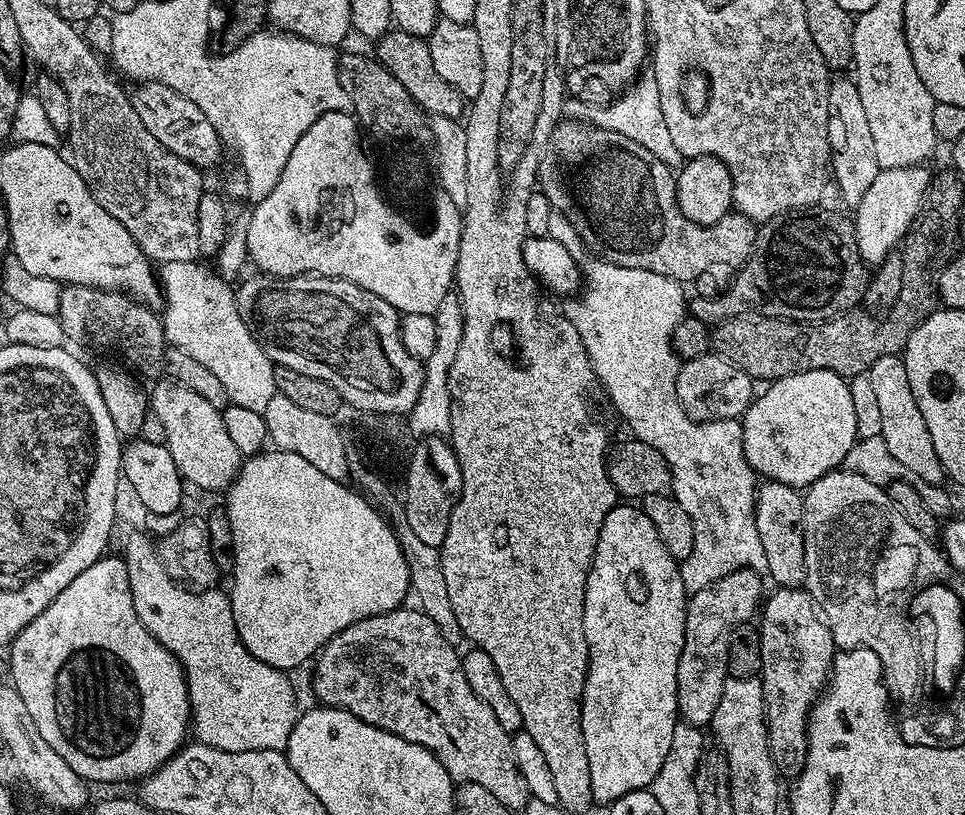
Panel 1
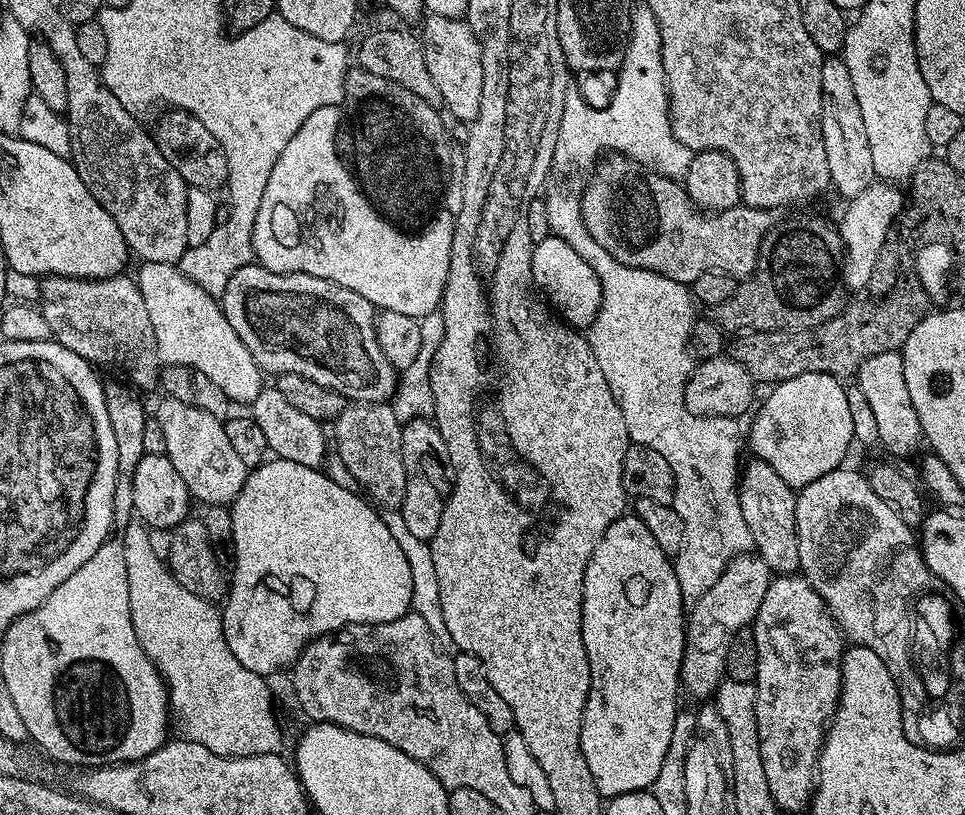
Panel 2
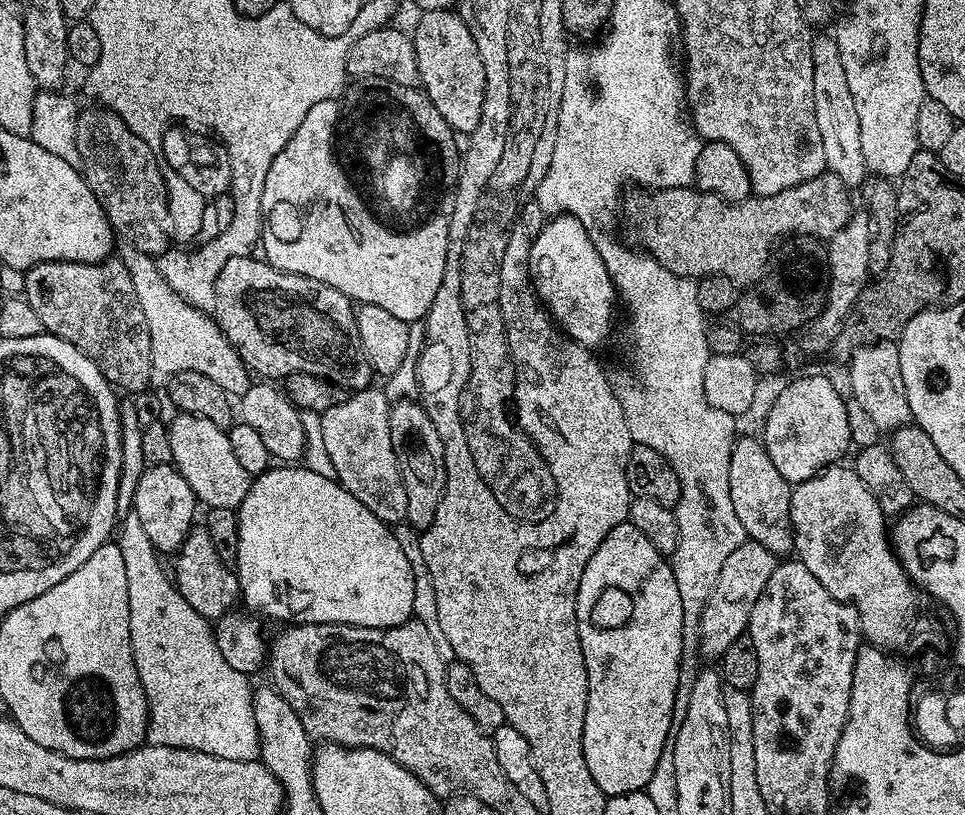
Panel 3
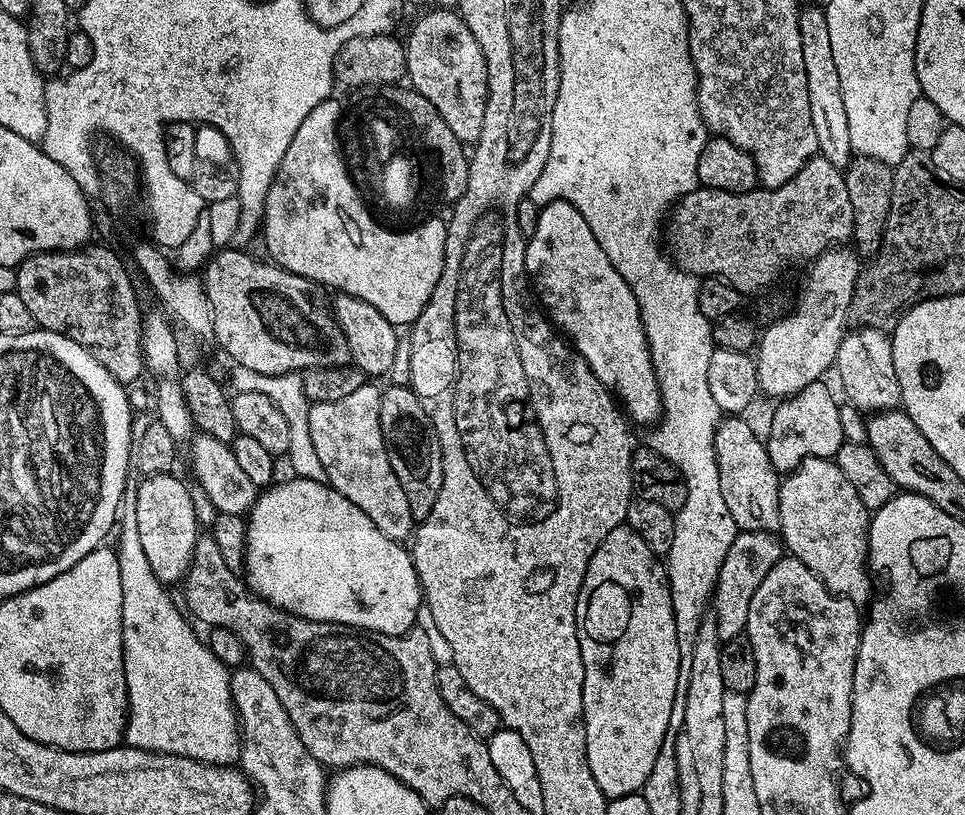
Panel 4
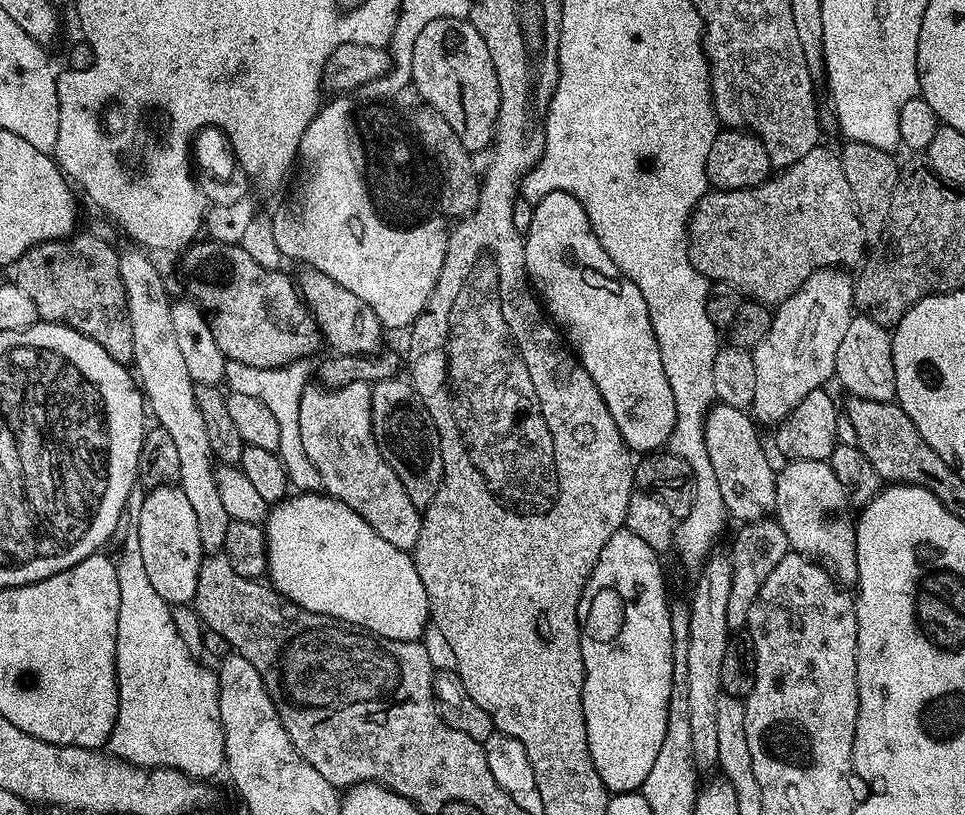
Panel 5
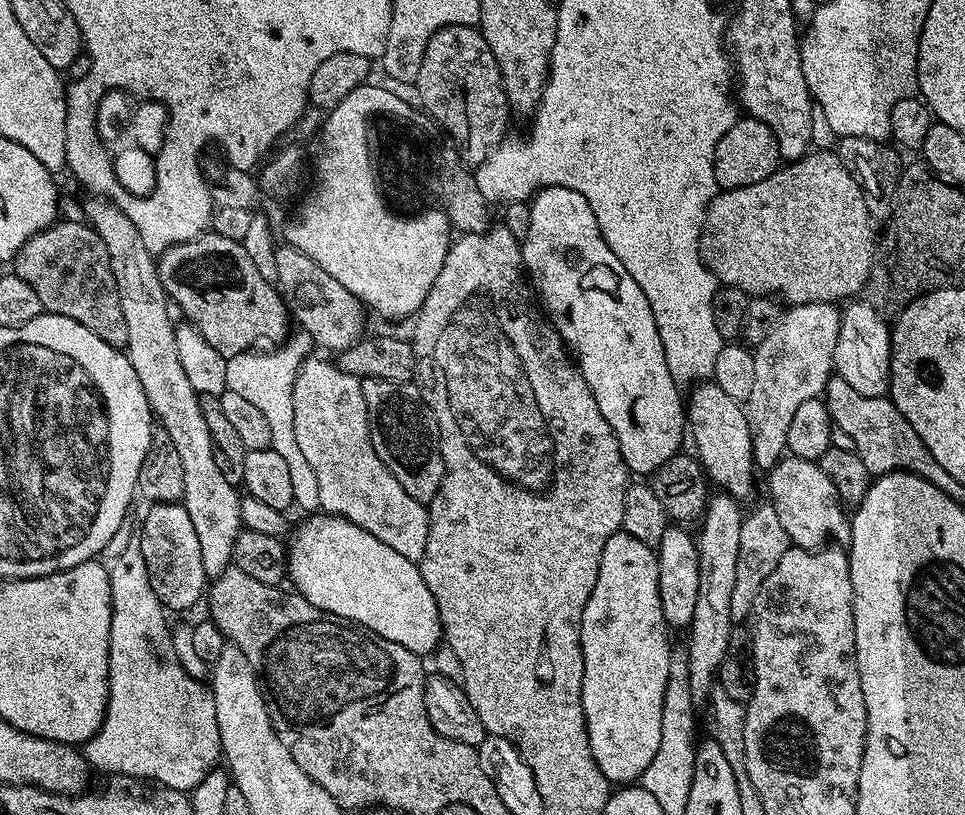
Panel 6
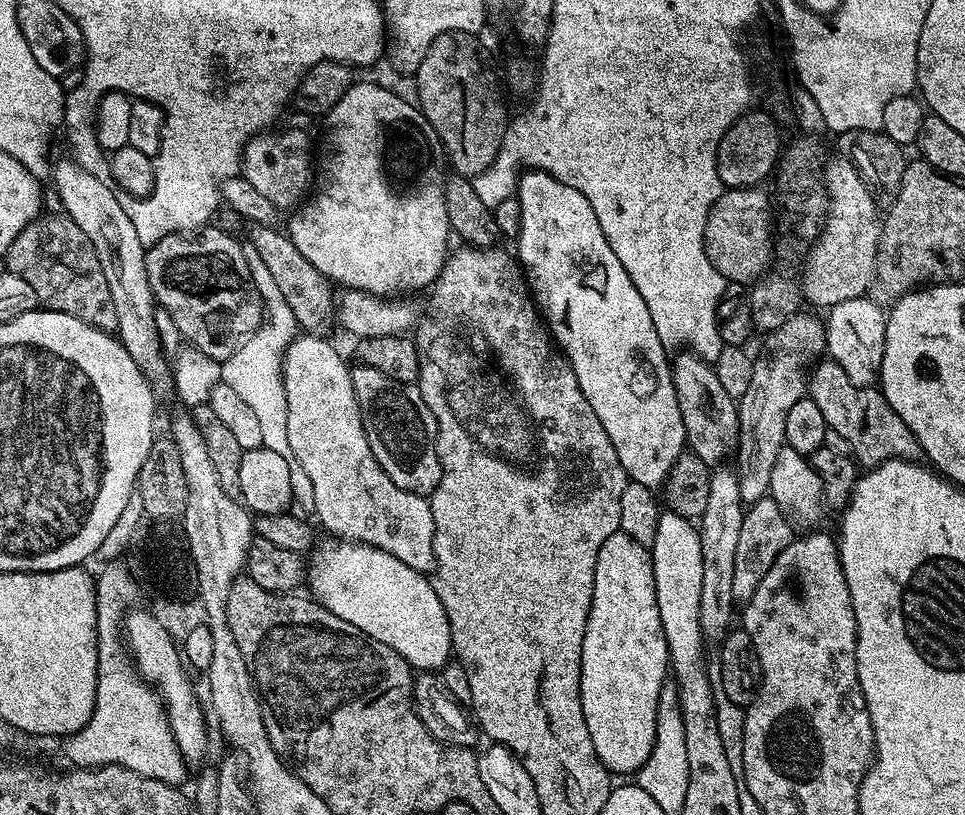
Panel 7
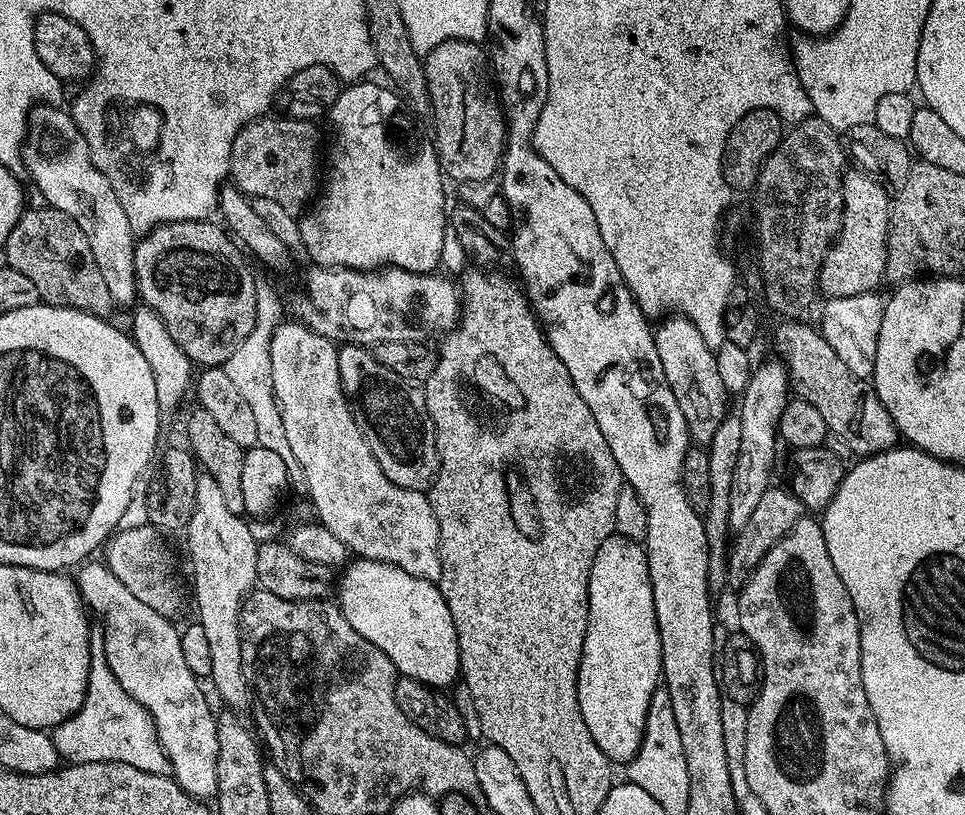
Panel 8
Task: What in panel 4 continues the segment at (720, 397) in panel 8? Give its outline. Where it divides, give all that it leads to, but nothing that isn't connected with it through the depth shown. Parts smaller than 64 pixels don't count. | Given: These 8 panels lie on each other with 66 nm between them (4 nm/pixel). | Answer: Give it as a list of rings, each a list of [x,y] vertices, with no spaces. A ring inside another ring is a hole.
[[[740,414],[721,419],[714,450],[718,454],[718,482],[722,485],[722,498],[730,518],[742,532],[780,531],[780,482],[781,473],[772,465],[765,441],[744,421]]]

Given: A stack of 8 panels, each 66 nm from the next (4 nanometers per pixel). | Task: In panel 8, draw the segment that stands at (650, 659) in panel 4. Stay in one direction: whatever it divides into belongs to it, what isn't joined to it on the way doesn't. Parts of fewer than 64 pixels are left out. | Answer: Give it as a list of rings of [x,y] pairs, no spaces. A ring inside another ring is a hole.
[[[614,534],[594,554],[588,579],[588,625],[578,670],[582,722],[608,761],[624,766],[636,757],[650,698],[661,684],[662,638],[654,614],[648,556],[641,541]]]

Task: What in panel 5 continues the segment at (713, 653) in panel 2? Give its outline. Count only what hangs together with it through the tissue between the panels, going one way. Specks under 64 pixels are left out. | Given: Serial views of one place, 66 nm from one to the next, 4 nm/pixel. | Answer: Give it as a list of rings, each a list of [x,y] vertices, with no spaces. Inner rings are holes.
[[[775,518],[755,520],[749,524],[741,523],[732,540],[730,555],[732,557],[732,577],[730,578],[730,602],[726,602],[726,622],[729,629],[740,630],[748,623],[750,606],[754,598],[758,598],[758,590],[762,590],[762,582],[770,578],[774,566],[782,562],[790,554],[786,530]]]

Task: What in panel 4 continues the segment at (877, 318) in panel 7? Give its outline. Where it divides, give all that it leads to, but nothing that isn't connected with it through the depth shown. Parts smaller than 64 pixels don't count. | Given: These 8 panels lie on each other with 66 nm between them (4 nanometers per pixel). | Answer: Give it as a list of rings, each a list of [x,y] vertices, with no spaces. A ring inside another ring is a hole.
[[[863,326],[849,331],[838,346],[834,372],[840,375],[840,384],[848,400],[864,414],[891,412],[901,407],[898,374],[894,374],[892,337],[887,331]]]

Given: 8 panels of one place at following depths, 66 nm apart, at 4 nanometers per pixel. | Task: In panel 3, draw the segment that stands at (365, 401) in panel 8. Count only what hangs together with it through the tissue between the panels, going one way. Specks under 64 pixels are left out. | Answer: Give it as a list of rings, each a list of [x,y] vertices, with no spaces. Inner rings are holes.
[[[412,400],[393,403],[388,409],[388,417],[402,482],[406,486],[406,521],[417,530],[429,528],[438,514],[438,502],[442,502],[446,486],[446,458],[442,438],[438,438],[438,430],[434,430],[434,422],[428,417],[428,410],[423,403],[416,401],[415,404]]]

